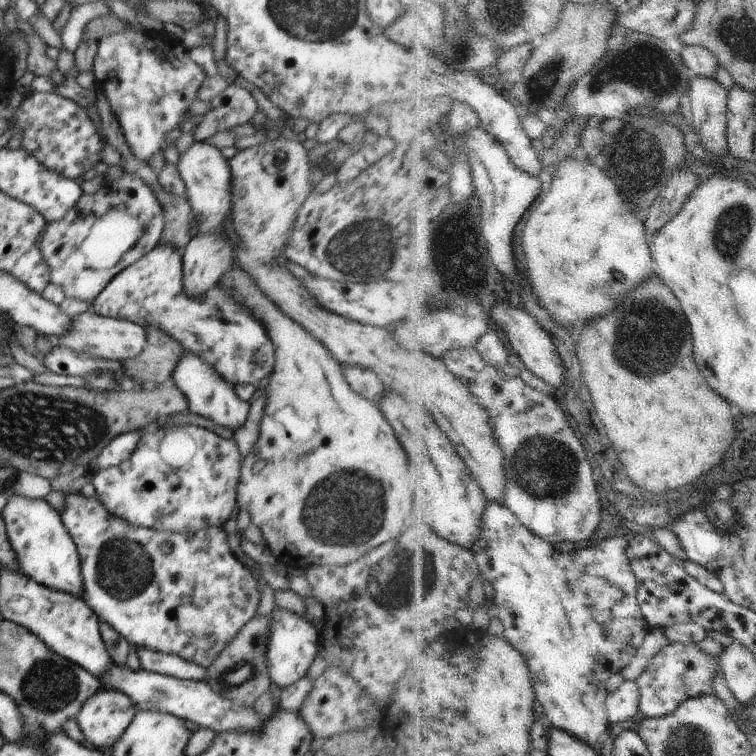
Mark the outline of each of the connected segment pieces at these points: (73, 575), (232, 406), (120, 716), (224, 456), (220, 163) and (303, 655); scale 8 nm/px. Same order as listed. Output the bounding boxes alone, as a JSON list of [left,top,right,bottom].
[[1,495,83,598],[172,350,250,432],[77,688,138,748],[92,424,241,533],[177,140,232,233],[266,608,319,690]]

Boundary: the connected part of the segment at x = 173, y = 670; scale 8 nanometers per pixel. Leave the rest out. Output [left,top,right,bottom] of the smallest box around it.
[134,647,207,681]

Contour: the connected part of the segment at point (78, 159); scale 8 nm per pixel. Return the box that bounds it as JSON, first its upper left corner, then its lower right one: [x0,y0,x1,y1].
[15,93,104,180]

